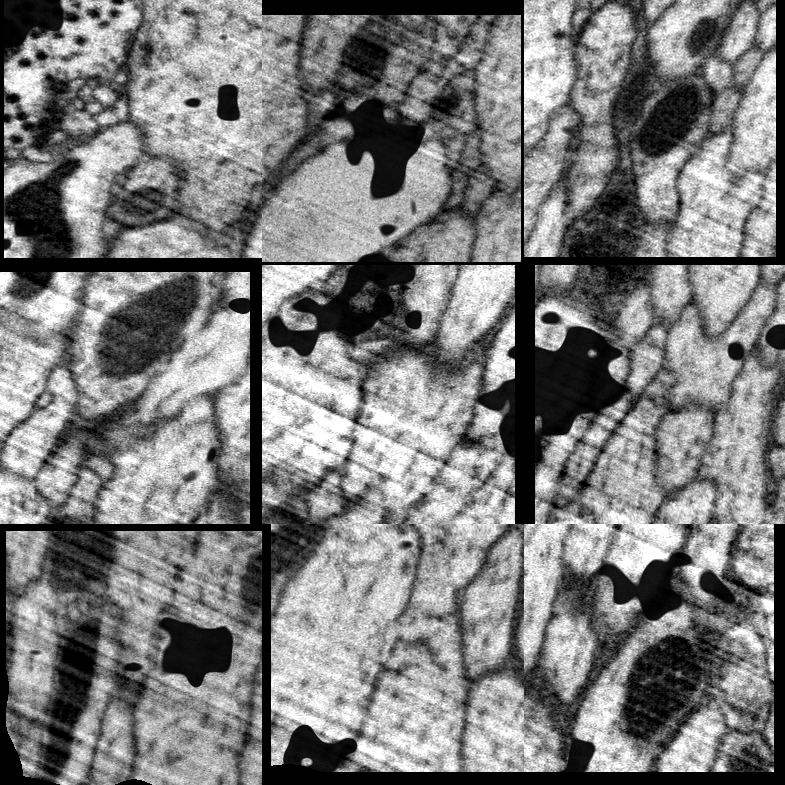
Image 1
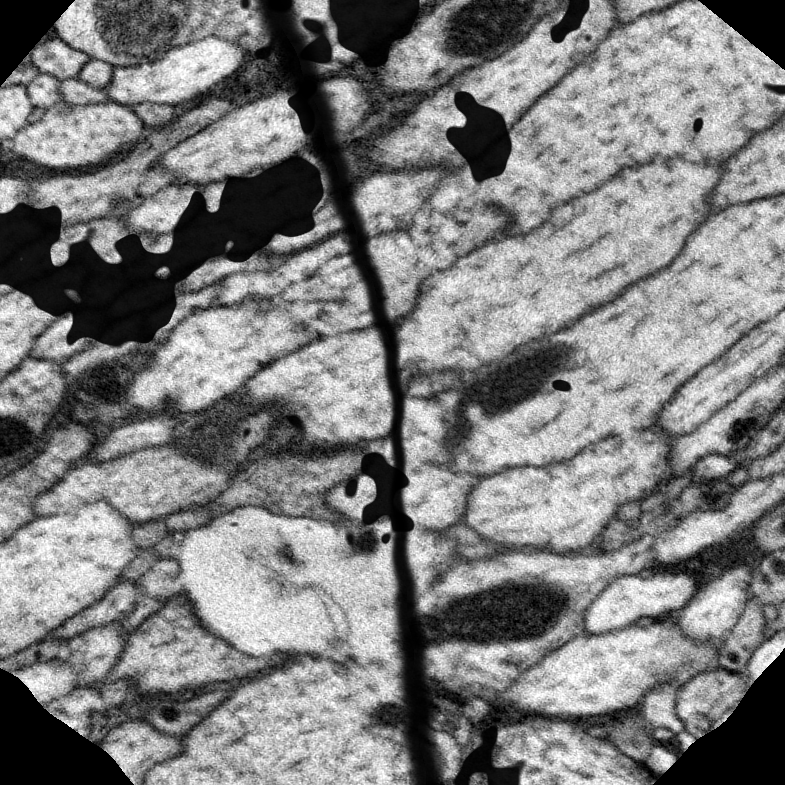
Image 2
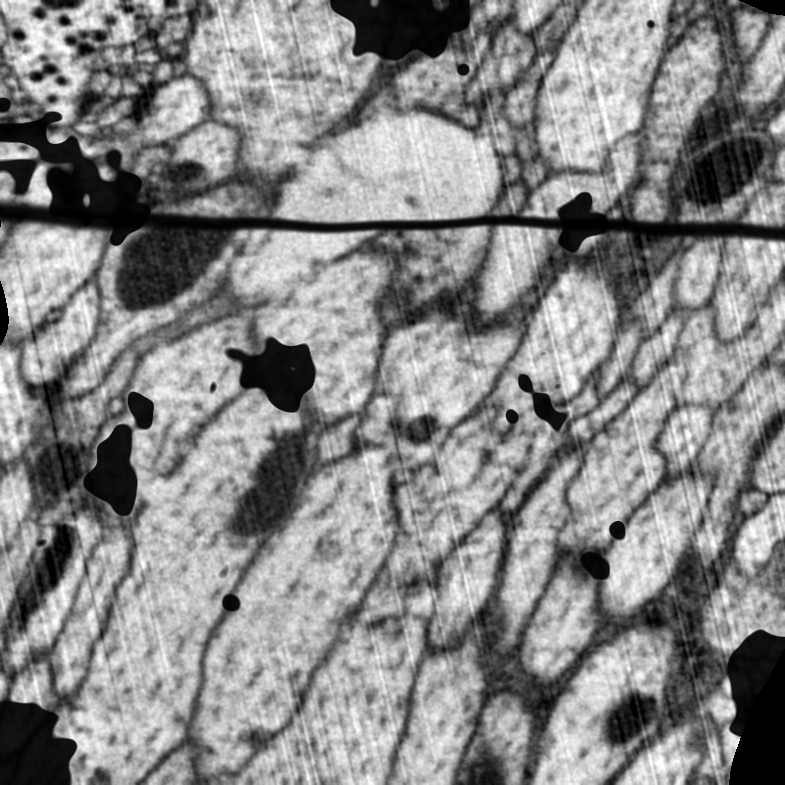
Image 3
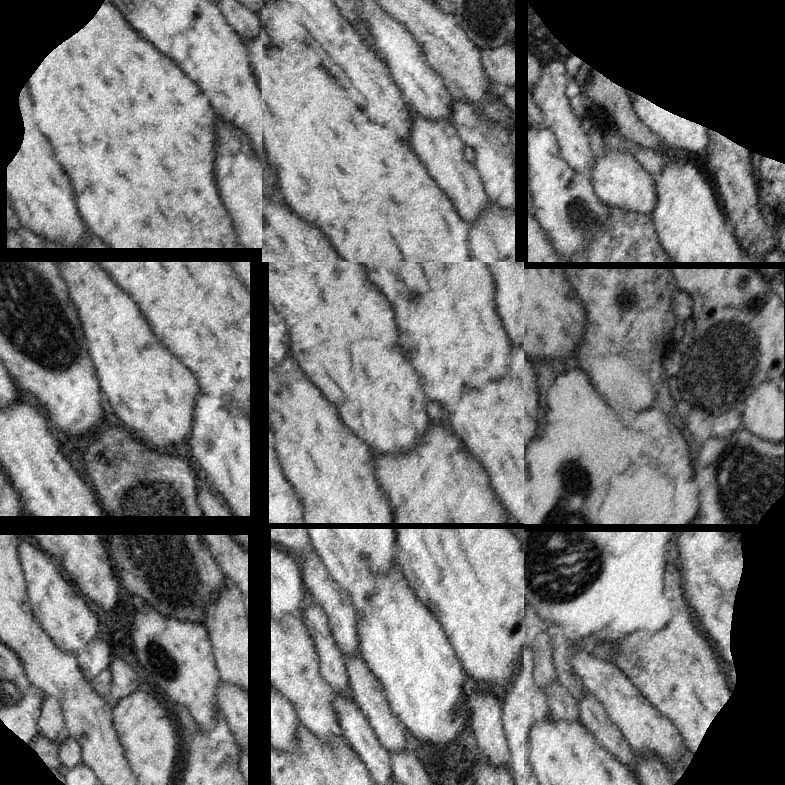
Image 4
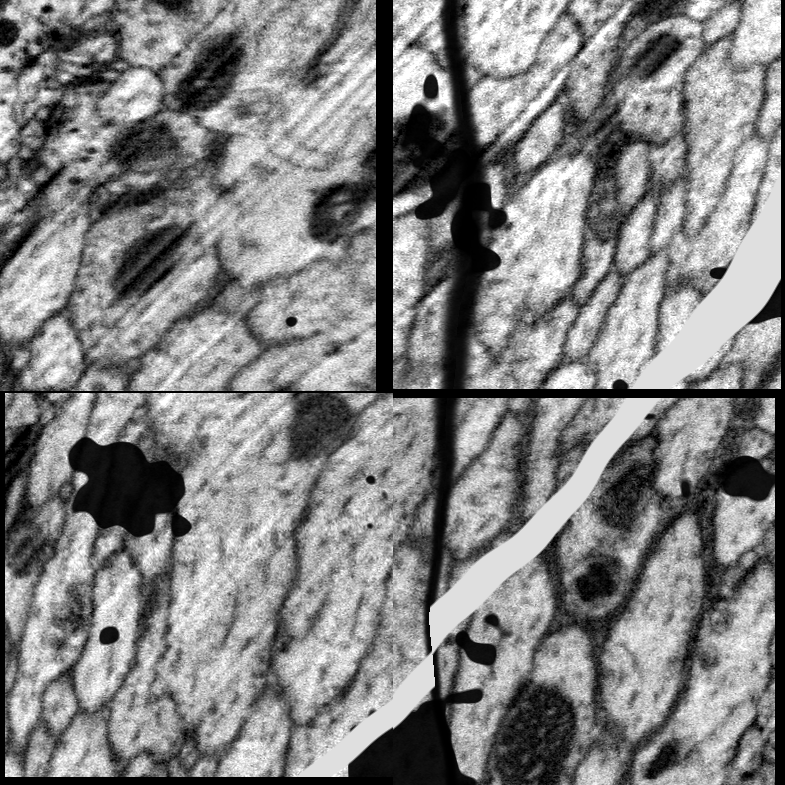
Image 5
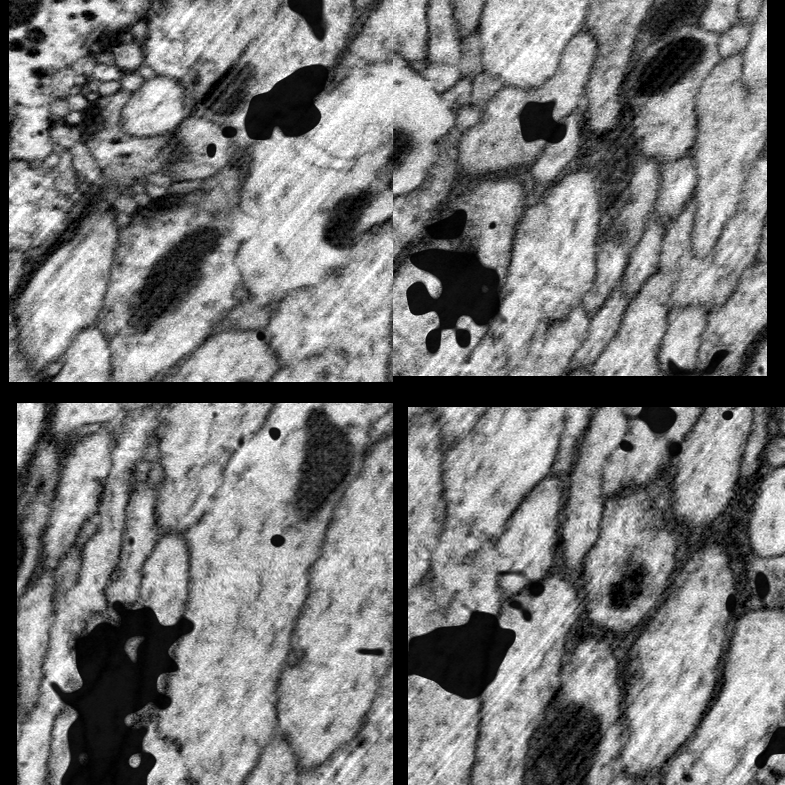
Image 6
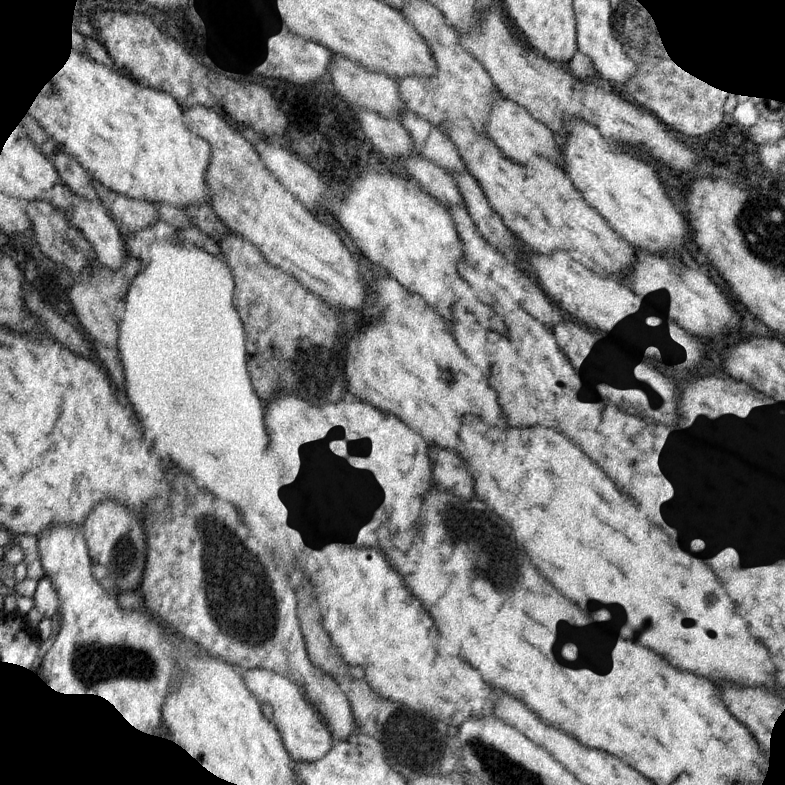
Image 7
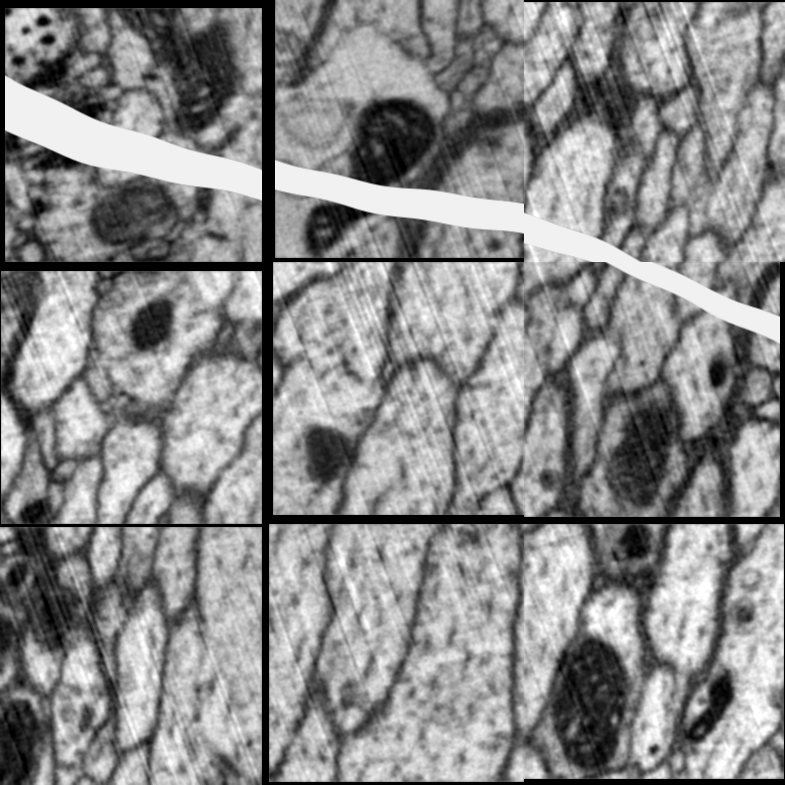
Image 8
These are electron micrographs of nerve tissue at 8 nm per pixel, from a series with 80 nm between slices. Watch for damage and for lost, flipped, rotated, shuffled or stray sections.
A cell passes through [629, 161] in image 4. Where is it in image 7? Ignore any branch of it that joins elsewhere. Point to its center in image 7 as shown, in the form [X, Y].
[306, 737]

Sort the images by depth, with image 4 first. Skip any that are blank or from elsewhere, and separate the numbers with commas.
4, 8, 5, 6, 2, 3, 7, 1

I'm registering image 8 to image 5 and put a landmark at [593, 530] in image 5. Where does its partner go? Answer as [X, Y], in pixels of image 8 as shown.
[613, 500]

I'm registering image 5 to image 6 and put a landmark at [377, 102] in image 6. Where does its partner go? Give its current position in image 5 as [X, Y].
[360, 104]

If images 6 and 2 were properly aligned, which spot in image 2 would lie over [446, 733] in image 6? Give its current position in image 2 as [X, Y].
[561, 118]

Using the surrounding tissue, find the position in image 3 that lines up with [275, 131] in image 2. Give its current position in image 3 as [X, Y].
[653, 530]

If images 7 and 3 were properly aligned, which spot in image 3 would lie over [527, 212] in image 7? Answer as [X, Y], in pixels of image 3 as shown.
[597, 479]

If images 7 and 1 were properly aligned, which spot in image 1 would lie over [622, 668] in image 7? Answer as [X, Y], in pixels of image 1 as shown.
[224, 713]

